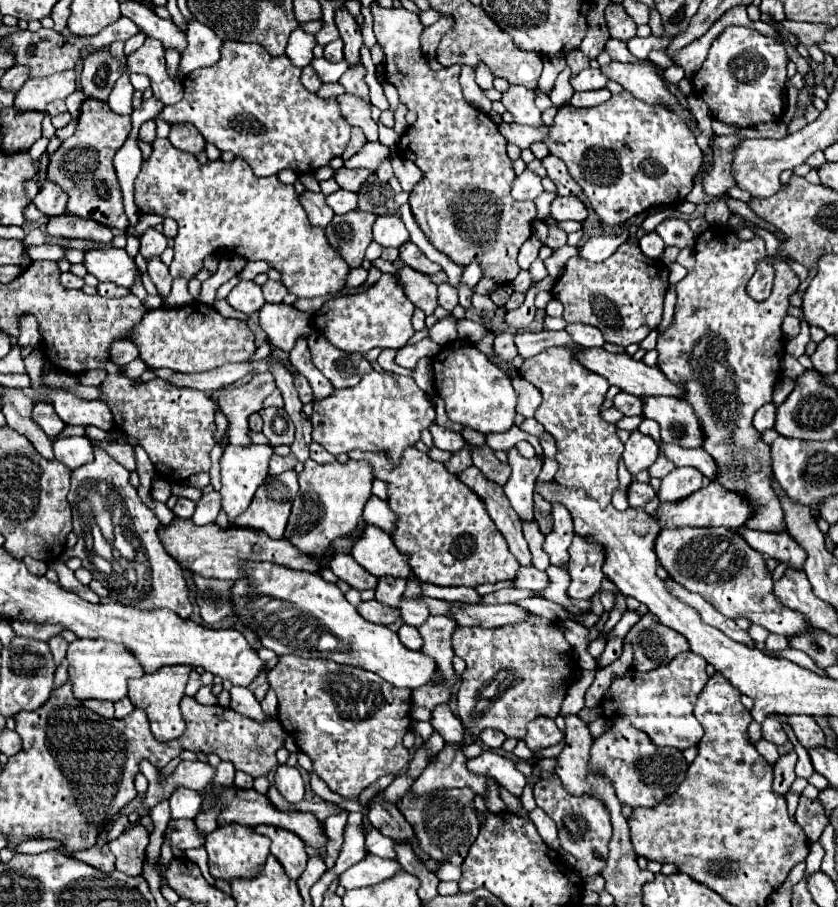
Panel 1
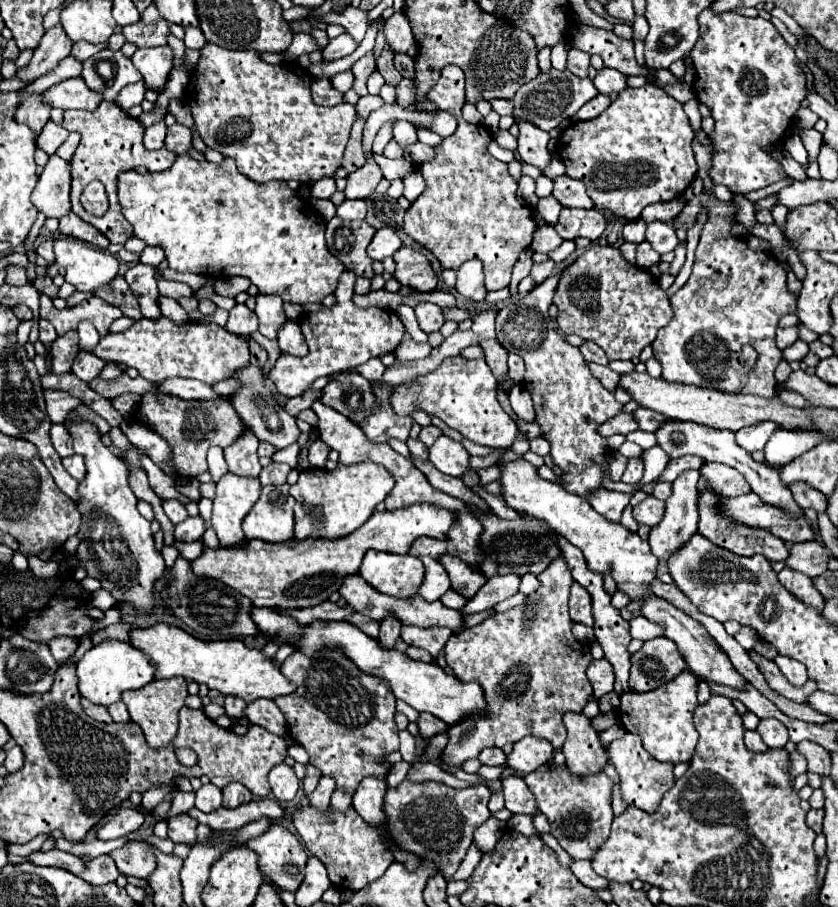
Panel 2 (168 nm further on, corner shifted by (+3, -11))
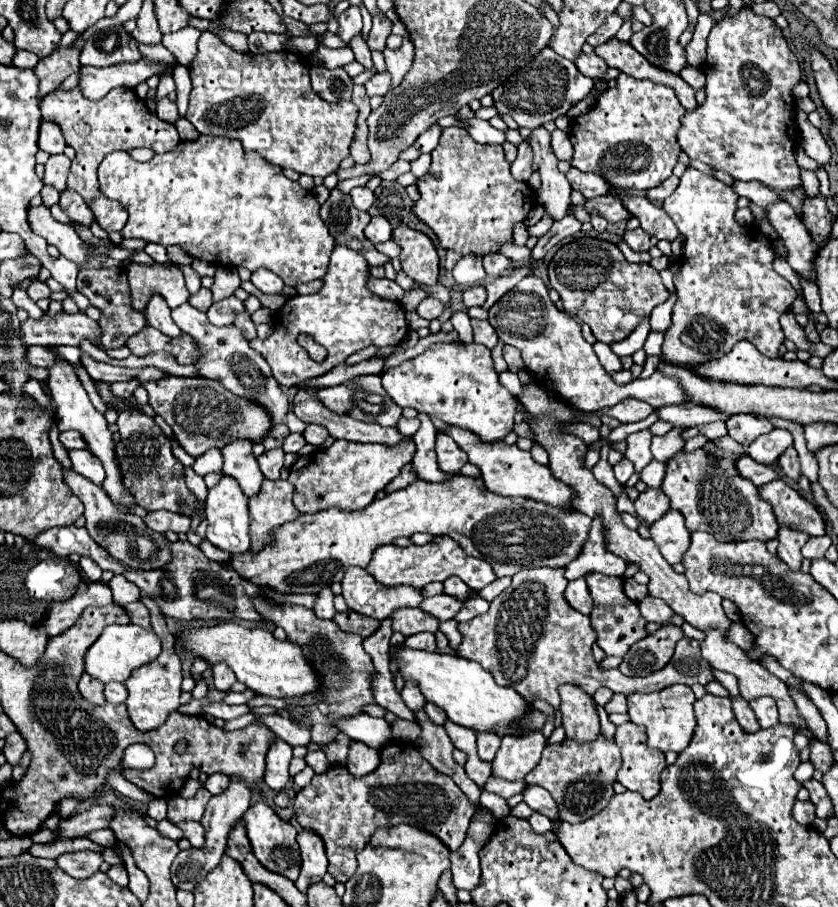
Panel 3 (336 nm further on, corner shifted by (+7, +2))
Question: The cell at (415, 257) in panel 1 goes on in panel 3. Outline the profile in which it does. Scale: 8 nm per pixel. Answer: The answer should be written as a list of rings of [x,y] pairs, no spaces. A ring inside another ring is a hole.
[[[399,226],[391,236],[401,246],[403,272],[417,284],[433,286],[439,276],[439,254],[431,238],[419,230]]]

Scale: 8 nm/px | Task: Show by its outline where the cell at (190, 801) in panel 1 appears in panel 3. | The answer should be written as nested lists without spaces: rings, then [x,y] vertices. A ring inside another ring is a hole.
[[[181,822],[179,828],[185,832],[185,838],[191,842],[193,848],[201,848],[205,844],[205,830],[199,822]]]

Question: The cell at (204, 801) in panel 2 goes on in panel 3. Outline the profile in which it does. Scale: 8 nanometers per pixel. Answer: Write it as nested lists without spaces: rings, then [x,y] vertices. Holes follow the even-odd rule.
[[[201,788],[193,798],[185,800],[183,796],[175,794],[169,804],[167,804],[167,820],[171,820],[173,824],[179,824],[179,822],[185,822],[185,820],[201,820],[203,816],[203,810],[209,802],[211,794]]]

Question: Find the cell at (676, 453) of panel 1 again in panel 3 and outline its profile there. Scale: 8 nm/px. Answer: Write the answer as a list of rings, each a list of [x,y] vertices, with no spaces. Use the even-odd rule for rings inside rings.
[[[743,456],[743,458],[737,460],[737,470],[741,472],[741,476],[749,478],[755,486],[765,486],[765,484],[769,484],[769,482],[779,478],[775,468],[771,468],[767,464],[759,464],[749,456]]]

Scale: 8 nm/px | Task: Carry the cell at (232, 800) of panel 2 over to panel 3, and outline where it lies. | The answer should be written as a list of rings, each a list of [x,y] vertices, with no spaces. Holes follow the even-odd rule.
[[[211,774],[207,780],[205,780],[205,790],[209,790],[211,794],[219,794],[219,792],[223,792],[227,786],[229,786],[229,782],[231,782],[231,778],[229,776],[225,776],[225,774]]]

